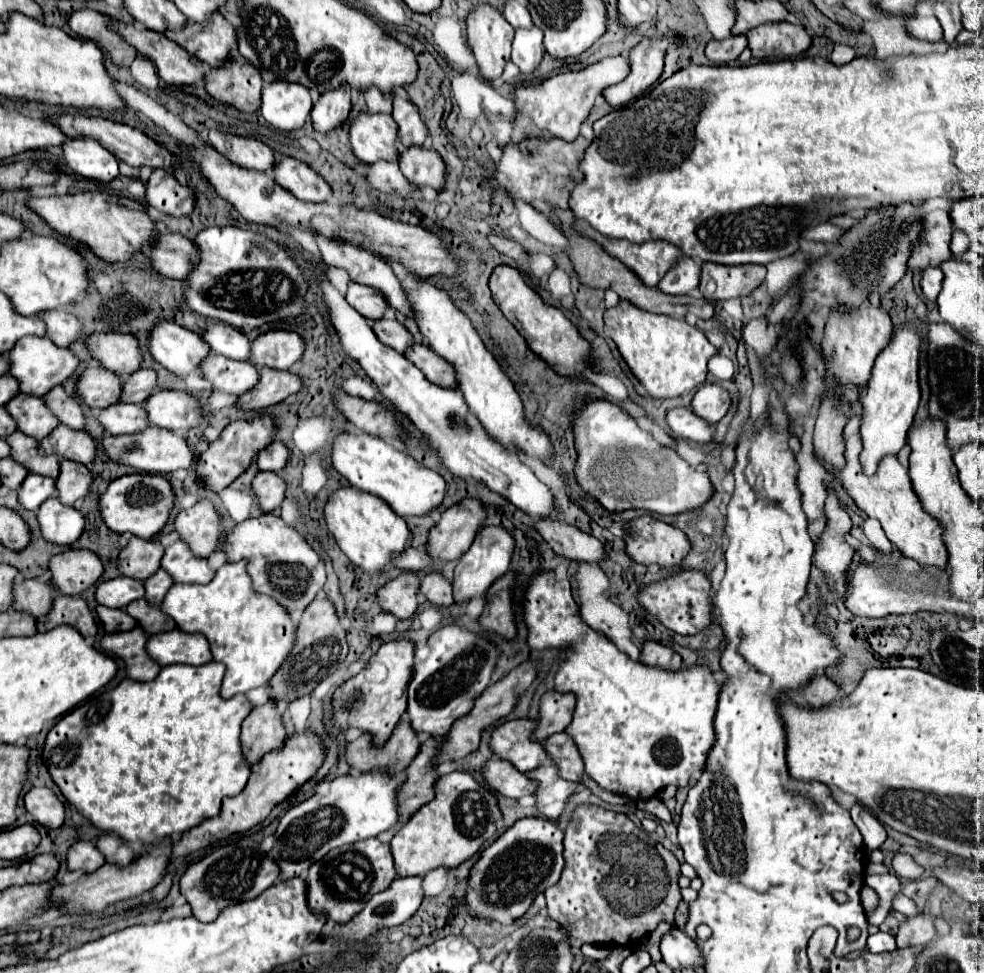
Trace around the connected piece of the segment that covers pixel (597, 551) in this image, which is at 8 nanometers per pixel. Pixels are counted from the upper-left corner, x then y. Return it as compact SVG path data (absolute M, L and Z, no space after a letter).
M534 519L534 527L558 555L590 563L598 563L606 557L604 547L596 537L570 523L556 523L556 519Z

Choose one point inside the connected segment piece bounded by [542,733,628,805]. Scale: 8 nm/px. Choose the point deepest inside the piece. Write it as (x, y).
(560, 748)

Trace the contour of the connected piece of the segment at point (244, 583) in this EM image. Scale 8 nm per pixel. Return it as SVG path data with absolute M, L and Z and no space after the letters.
M244 561L222 565L206 585L172 585L160 609L178 623L176 627L180 631L200 633L208 639L214 661L226 667L220 685L220 697L224 699L254 687L264 687L294 647L296 623L280 603L268 595L254 595Z

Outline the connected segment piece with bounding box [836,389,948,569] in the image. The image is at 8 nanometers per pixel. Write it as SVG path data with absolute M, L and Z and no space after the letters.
M844 389L844 397L842 397L842 409L850 415L848 425L844 427L844 439L846 439L846 465L844 469L836 475L838 483L850 493L850 497L856 501L856 505L868 515L880 521L886 537L890 539L890 543L904 555L914 559L916 563L920 563L922 567L938 567L944 569L948 563L948 551L944 547L942 541L942 527L940 523L930 517L924 509L920 499L916 497L910 477L908 477L908 469L900 465L900 461L894 455L888 455L880 461L876 475L866 477L862 471L862 465L858 461L858 455L862 451L862 443L858 437L858 427L860 427L860 413L862 413L862 405L860 405L860 391L856 389Z

